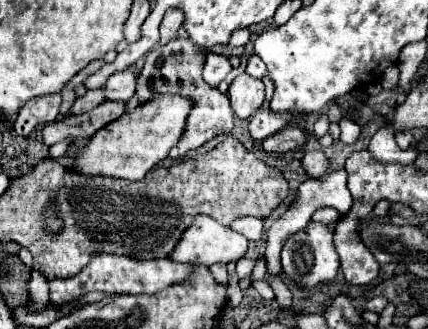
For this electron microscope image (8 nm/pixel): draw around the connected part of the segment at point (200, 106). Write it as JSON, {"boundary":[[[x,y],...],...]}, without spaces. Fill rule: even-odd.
{"boundary":[[[176,38],[164,46],[156,46],[154,50],[150,50],[144,68],[138,76],[136,92],[140,102],[148,102],[156,94],[184,94],[196,102],[196,106],[192,108],[186,120],[186,130],[182,134],[182,140],[170,150],[170,158],[184,158],[186,152],[202,146],[204,142],[212,140],[218,134],[228,134],[232,130],[234,112],[230,108],[228,96],[216,88],[210,88],[204,82],[202,66],[204,66],[204,56],[198,54],[198,46],[192,44],[188,38]]]}

